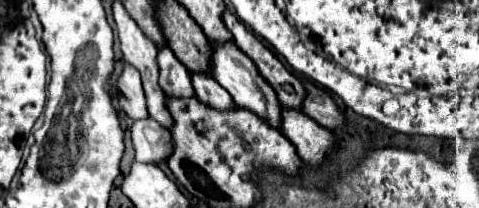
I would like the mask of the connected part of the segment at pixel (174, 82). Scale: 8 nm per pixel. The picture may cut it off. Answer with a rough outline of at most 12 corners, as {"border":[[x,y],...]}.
{"border":[[159,50],[159,84],[169,98],[195,96],[189,70]]}

